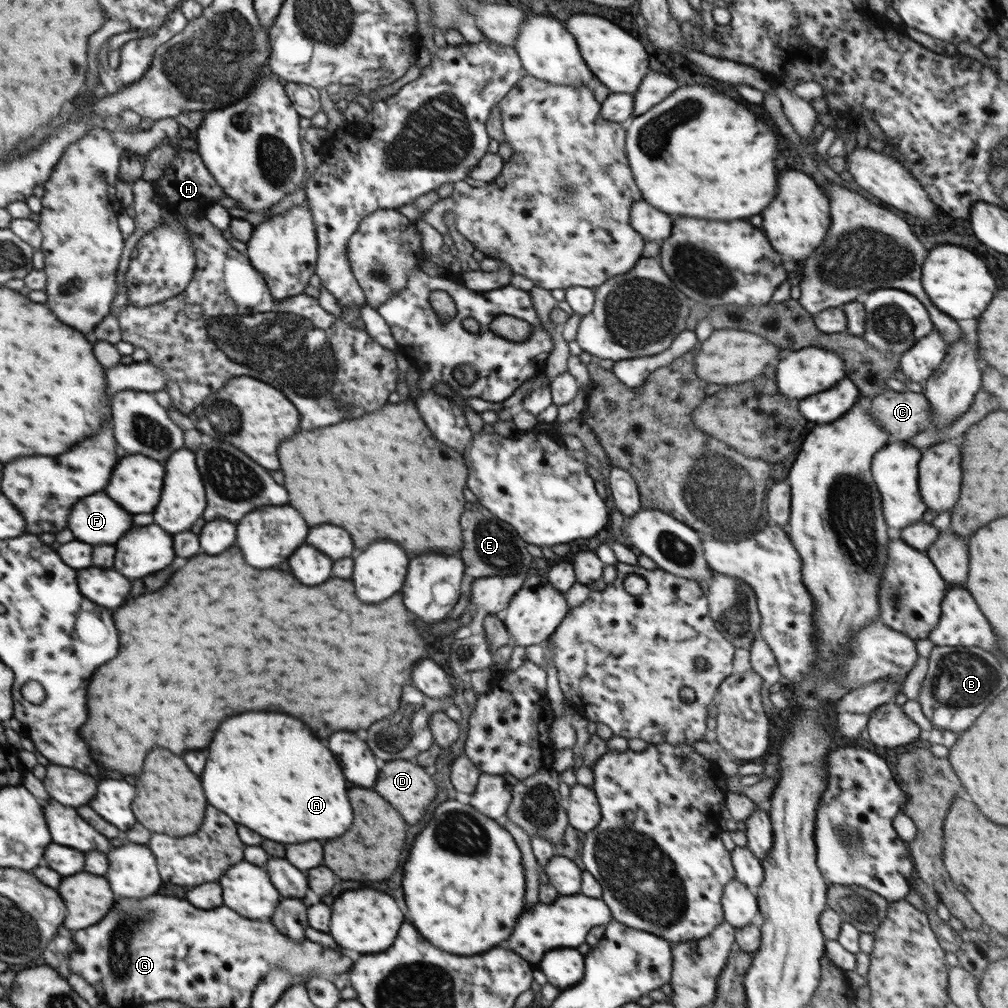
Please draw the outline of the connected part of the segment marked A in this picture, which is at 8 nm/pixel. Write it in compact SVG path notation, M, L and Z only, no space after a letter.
M248 712L224 720L208 746L208 760L200 780L208 804L226 812L234 822L276 842L300 844L308 840L336 838L352 824L352 806L346 796L348 784L342 768L332 752L300 720L286 714Z

